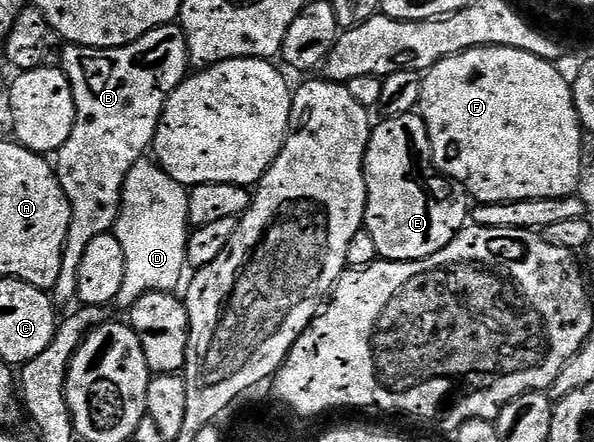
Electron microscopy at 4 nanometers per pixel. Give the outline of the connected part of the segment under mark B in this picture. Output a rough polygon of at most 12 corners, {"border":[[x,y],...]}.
{"border":[[159,26],[71,44],[76,119],[54,155],[72,209],[57,303],[86,244],[115,227],[126,176],[190,73]]}

